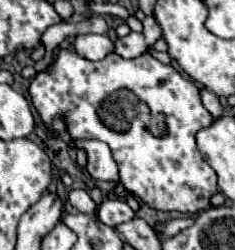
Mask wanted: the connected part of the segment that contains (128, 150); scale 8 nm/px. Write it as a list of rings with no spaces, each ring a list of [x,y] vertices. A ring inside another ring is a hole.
[[[63,49],[59,51],[59,57],[47,71],[37,73],[37,77],[31,81],[29,93],[37,113],[41,115],[47,127],[51,127],[55,115],[61,115],[67,123],[71,139],[105,141],[111,147],[113,159],[119,165],[123,187],[129,193],[137,195],[145,205],[153,209],[181,211],[181,213],[199,213],[211,207],[211,197],[217,193],[217,173],[197,151],[195,133],[203,127],[209,127],[213,123],[213,117],[201,103],[199,87],[191,79],[185,79],[173,65],[165,65],[155,57],[151,57],[149,53],[143,53],[141,57],[135,59],[123,59],[115,53],[109,53],[103,61],[87,61],[79,57],[75,51]],[[119,91],[131,91],[137,97],[135,101],[137,105],[133,107],[133,99],[107,99]],[[139,103],[149,111],[149,115],[141,115]]]

